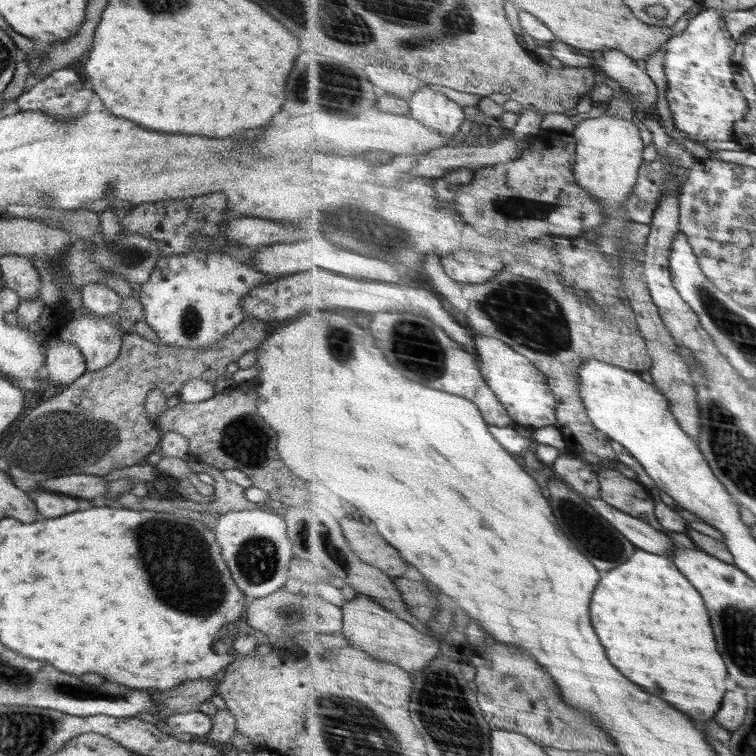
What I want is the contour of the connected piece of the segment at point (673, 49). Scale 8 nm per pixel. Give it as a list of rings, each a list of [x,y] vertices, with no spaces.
[[[706,8],[706,10],[702,10],[698,16],[694,17],[689,22],[689,27],[681,35],[675,36],[667,44],[668,52],[666,53],[665,65],[667,66],[666,74],[669,87],[667,99],[670,104],[670,111],[675,120],[676,128],[692,140],[699,141],[700,143],[705,143],[707,140],[722,140],[722,142],[724,142],[724,140],[734,140],[735,127],[737,126],[737,123],[746,121],[746,118],[750,115],[750,104],[745,94],[740,90],[740,87],[737,86],[737,76],[735,75],[737,66],[732,62],[732,58],[734,58],[734,54],[736,54],[736,46],[738,46],[739,41],[736,41],[734,35],[730,32],[727,21],[725,20],[725,12],[726,10],[720,8]]]

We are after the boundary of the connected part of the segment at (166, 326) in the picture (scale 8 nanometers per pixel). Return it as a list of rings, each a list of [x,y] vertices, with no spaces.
[[[190,250],[176,256],[161,256],[148,282],[140,286],[144,320],[167,345],[204,348],[218,342],[246,317],[241,300],[257,286],[266,284],[266,275],[248,264],[233,260],[228,253]]]

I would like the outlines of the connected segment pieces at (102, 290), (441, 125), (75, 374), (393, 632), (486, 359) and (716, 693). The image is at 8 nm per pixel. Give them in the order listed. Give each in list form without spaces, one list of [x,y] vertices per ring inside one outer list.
[[[90,281],[82,287],[80,293],[82,307],[94,314],[104,317],[117,314],[120,310],[121,296],[110,290],[110,287],[107,287],[102,281]]]
[[[430,86],[416,91],[409,104],[416,120],[444,136],[455,136],[466,122],[464,108],[458,102],[450,100],[446,94],[432,90]]]
[[[52,342],[48,345],[46,372],[54,385],[68,386],[87,372],[85,358],[80,349],[69,342]]]
[[[358,594],[355,599],[347,602],[345,611],[345,626],[340,641],[349,645],[361,647],[374,657],[388,661],[410,672],[424,670],[441,653],[441,637],[426,635],[414,627],[410,621],[400,618],[394,611],[387,610],[372,597]]]
[[[476,333],[475,341],[479,348],[483,375],[506,405],[513,418],[513,424],[524,426],[530,431],[547,426],[557,426],[558,400],[550,386],[549,376],[538,369],[525,354],[514,350],[514,347],[508,346],[500,338]]]
[[[637,547],[635,555],[630,558],[630,562],[622,564],[618,570],[612,570],[604,580],[602,580],[602,586],[598,586],[598,594],[594,596],[594,606],[592,606],[592,614],[594,614],[594,626],[598,626],[598,634],[604,642],[604,646],[608,648],[608,654],[610,654],[610,660],[628,676],[632,678],[634,682],[638,682],[640,686],[644,686],[646,690],[650,690],[654,696],[660,696],[660,698],[666,698],[668,702],[672,702],[674,706],[678,706],[682,712],[688,712],[694,720],[698,722],[708,722],[712,720],[718,710],[722,708],[722,702],[726,698],[726,682],[728,682],[728,666],[722,658],[722,652],[718,650],[718,642],[716,642],[716,634],[714,634],[714,628],[712,628],[712,616],[706,608],[706,602],[700,594],[700,590],[682,574],[682,570],[672,562],[672,558],[668,555],[658,554],[642,547]]]

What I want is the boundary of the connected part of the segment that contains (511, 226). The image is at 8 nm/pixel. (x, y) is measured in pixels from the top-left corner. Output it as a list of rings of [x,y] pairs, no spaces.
[[[573,134],[568,138],[562,136],[554,148],[544,148],[542,144],[538,144],[538,150],[534,150],[534,146],[526,148],[522,158],[484,167],[475,172],[474,179],[468,184],[458,186],[457,212],[480,234],[507,240],[515,246],[548,234],[586,240],[608,222],[609,216],[603,204],[578,182],[575,175],[577,161],[577,140]]]

